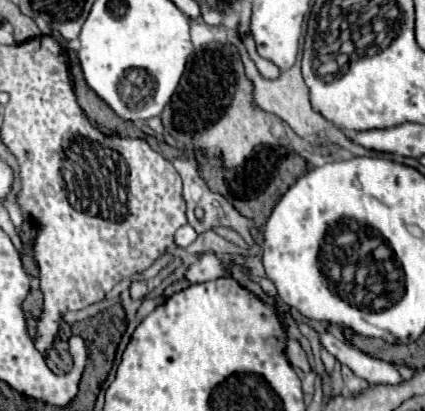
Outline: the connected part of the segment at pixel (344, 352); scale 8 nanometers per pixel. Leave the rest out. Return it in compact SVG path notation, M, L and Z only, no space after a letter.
M331 332L321 334L321 344L327 348L341 364L349 366L357 376L365 378L369 384L397 384L401 382L401 374L395 370L393 364L383 362L379 358L373 358L369 354L363 354L357 348L351 348L343 344L339 338L335 338Z

